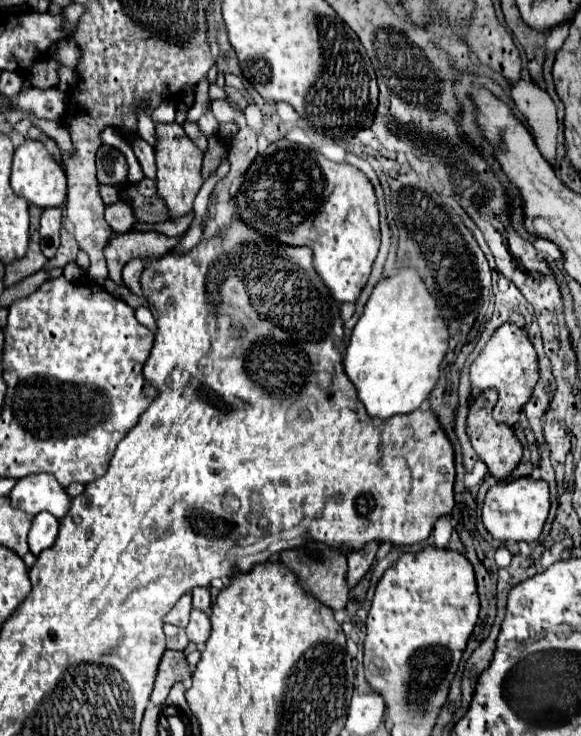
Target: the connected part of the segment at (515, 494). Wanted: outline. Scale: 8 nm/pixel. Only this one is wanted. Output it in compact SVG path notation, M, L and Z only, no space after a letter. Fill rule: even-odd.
M530 477L504 481L488 489L482 505L482 523L486 531L498 541L536 541L542 533L550 509L550 493L546 481L534 481Z

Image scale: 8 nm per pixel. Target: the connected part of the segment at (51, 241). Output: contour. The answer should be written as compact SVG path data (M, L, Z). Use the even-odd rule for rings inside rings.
M58 207L44 209L40 219L40 245L46 257L54 257L60 247L60 227L62 227L60 221L62 221L62 211Z

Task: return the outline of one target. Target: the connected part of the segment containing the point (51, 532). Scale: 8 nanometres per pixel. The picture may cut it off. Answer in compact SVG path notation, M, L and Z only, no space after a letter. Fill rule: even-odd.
M40 513L32 519L32 527L30 527L30 533L28 533L28 545L30 545L30 551L32 555L40 555L40 551L48 549L54 539L56 539L56 533L58 533L58 519L52 517L50 513Z

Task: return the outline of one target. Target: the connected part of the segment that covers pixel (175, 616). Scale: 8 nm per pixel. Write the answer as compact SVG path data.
M186 593L180 597L180 601L170 609L170 613L162 619L164 623L172 623L178 627L186 627L188 625L188 617L192 611L192 595Z

